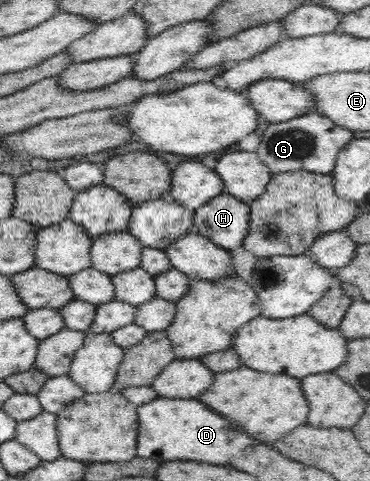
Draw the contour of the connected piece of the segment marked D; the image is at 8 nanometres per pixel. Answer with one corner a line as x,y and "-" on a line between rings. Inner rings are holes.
156,398
137,406
138,451
136,455
152,461
174,461
174,459
192,459
206,461
216,465
226,465
228,459
240,455
244,447
254,441
242,433
242,429
234,429
224,417
218,417
210,409
206,409
198,399

